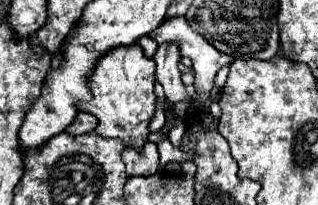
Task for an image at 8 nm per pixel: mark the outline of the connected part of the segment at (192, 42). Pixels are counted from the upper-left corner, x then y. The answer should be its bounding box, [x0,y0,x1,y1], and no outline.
[149,16,233,94]

